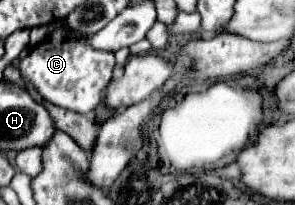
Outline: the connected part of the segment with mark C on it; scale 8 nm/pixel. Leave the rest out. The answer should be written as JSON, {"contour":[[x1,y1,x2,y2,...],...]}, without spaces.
{"contour":[[65,20,55,22,55,30,43,38,29,54,21,60,21,74,25,82,33,84,39,94,55,106,73,110,73,112,93,112,101,102,103,90,111,80,115,54,91,48,91,34,79,34,67,26]]}

